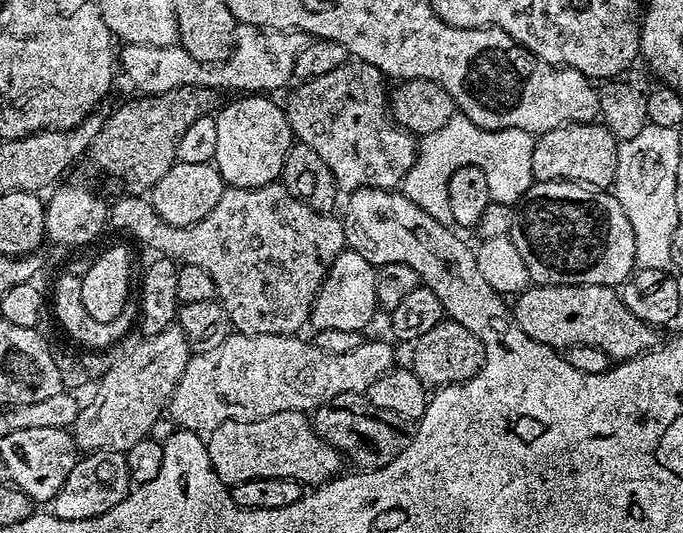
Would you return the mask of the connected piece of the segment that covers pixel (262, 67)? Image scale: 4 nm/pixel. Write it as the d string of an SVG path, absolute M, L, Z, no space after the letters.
M240 24L236 30L236 45L231 54L219 64L203 64L194 58L185 48L176 44L170 46L142 46L141 44L124 44L118 52L118 64L124 67L124 76L137 89L137 93L145 96L157 96L170 90L178 90L182 86L198 86L199 88L230 88L234 94L272 94L275 88L283 86L287 80L293 79L294 62L298 62L298 54L306 50L310 37L306 32L280 32L276 28L256 28L253 24Z

